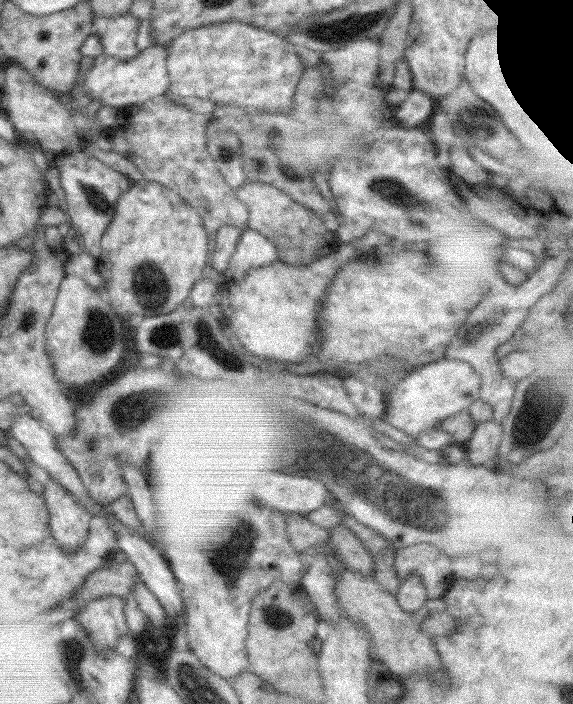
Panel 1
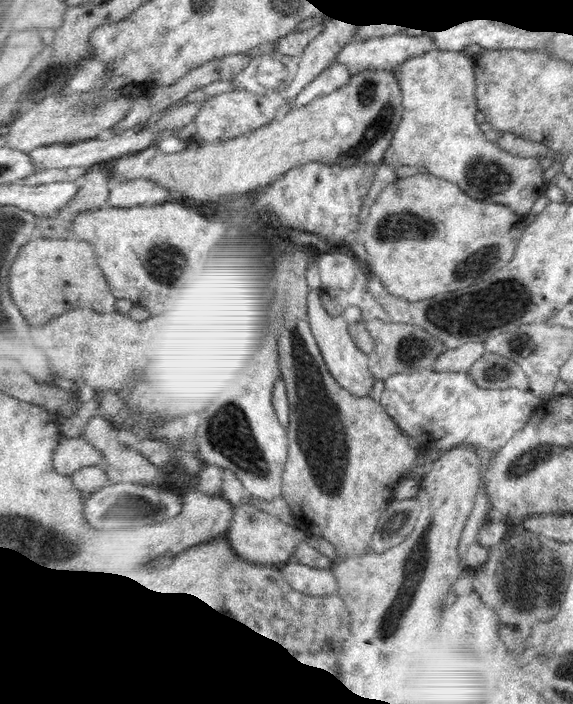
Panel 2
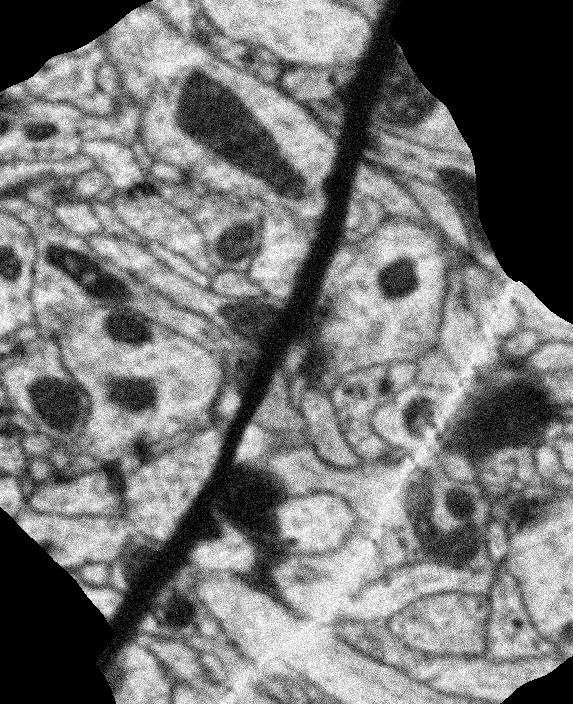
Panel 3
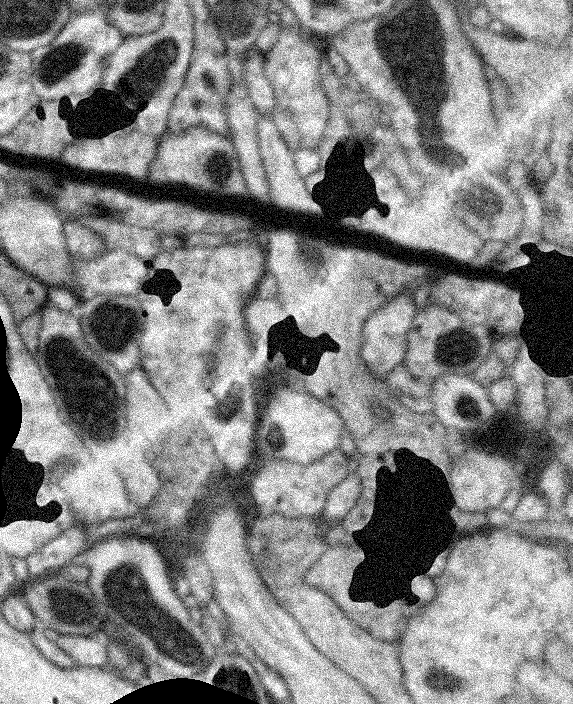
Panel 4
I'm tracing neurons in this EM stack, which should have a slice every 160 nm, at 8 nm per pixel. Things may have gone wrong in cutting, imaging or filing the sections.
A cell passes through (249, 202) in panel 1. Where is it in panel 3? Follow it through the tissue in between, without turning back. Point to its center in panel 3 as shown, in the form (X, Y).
(235, 283)

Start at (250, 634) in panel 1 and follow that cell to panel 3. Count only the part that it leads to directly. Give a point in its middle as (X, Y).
(439, 624)

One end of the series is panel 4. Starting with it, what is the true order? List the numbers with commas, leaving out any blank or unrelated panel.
4, 3, 2, 1

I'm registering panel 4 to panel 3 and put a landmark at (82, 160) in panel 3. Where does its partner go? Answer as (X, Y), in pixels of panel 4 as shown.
(282, 8)

